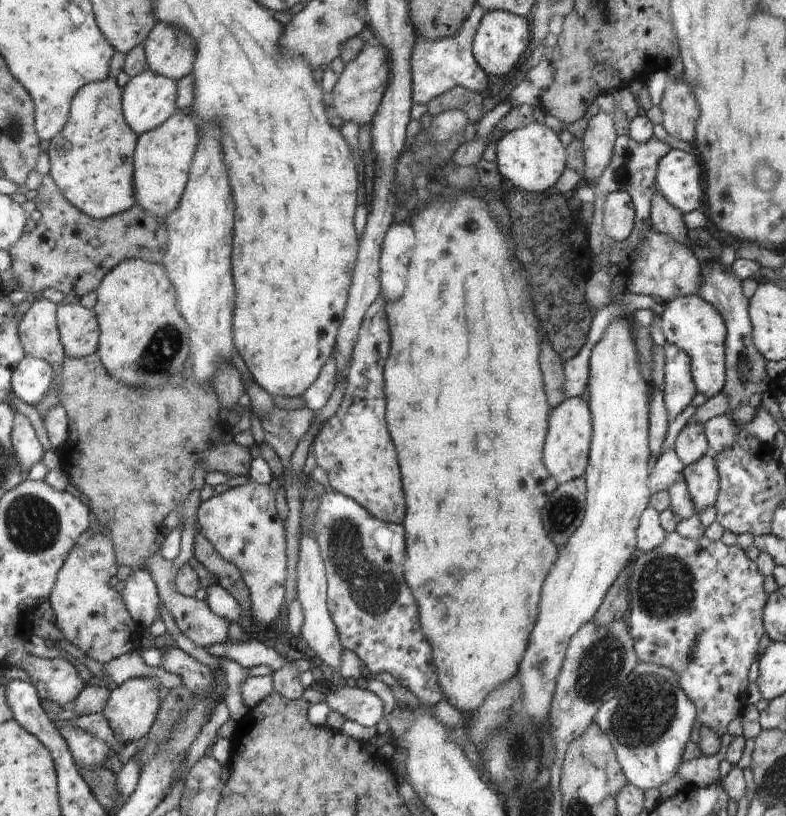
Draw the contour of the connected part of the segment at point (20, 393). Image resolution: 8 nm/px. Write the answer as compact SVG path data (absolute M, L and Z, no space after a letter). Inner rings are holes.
M27 354L15 372L13 392L26 404L38 407L50 392L54 375L50 362Z

